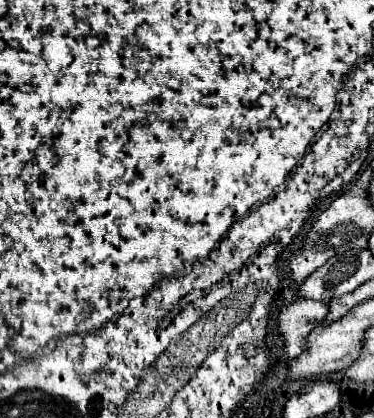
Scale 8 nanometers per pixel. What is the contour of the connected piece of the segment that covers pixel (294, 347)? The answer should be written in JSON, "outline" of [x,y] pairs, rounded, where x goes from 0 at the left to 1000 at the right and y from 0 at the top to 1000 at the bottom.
{"outline":[[[797,715],[749,744],[749,797],[765,811],[765,849],[791,859],[813,844],[829,792],[866,773],[877,730],[829,715]]]}

